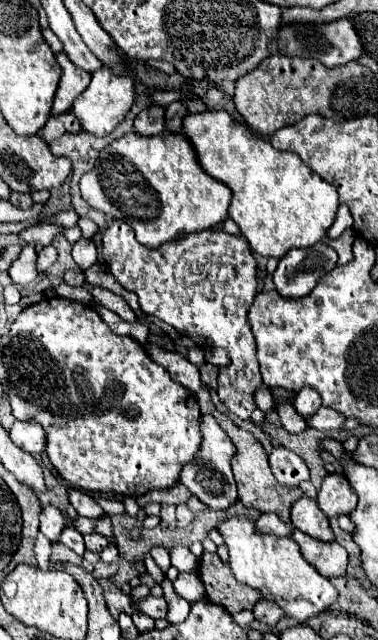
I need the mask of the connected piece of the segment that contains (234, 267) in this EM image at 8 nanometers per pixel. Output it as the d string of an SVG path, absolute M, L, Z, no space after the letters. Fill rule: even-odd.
M109 221L101 255L111 271L111 275L127 289L137 293L139 305L147 315L155 315L161 321L169 323L181 333L189 333L189 337L199 347L223 347L231 357L231 367L223 367L219 371L219 399L221 403L241 419L249 419L255 409L255 391L259 389L261 373L259 361L255 357L255 339L251 327L247 323L249 305L257 293L257 265L249 241L243 235L229 235L221 229L205 229L205 233L193 233L193 237L181 237L181 241L169 241L169 245L161 245L161 249L145 249L135 237L133 229L125 221Z

